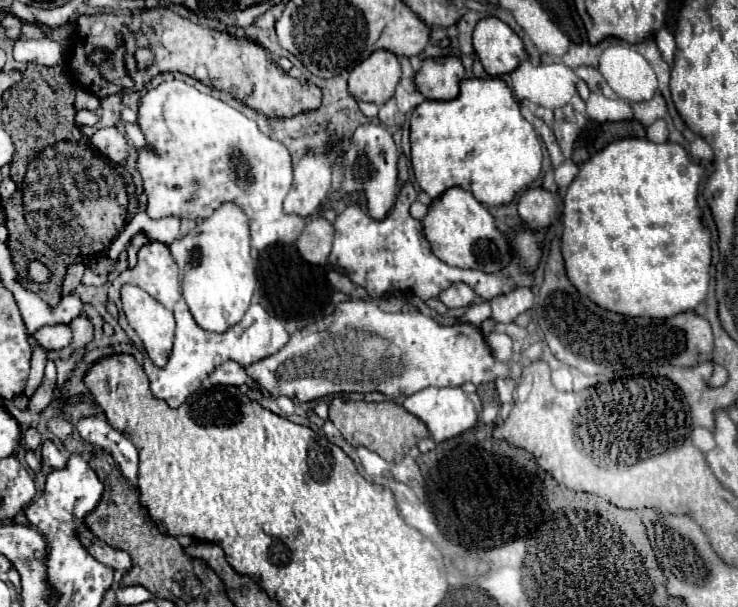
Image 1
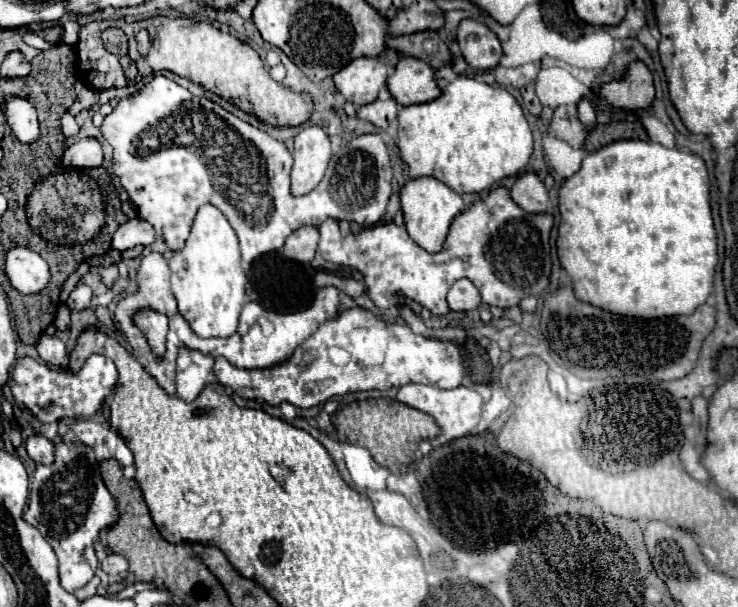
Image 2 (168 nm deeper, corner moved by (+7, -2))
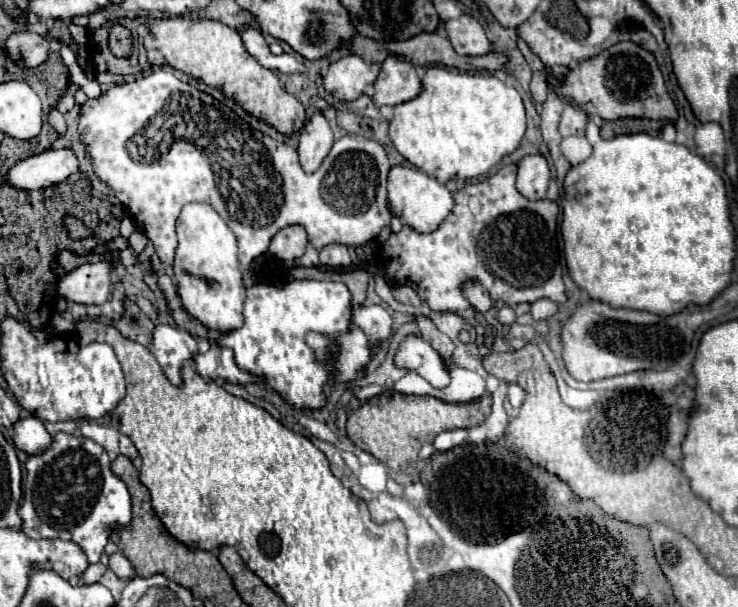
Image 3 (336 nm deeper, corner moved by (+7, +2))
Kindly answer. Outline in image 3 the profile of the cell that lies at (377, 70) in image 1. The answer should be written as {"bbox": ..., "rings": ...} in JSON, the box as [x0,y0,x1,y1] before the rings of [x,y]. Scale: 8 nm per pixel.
{"bbox":[323,54,381,100],"rings":[[[347,54],[333,62],[323,76],[325,90],[337,100],[357,100],[381,72],[381,64],[365,62],[357,54]]]}

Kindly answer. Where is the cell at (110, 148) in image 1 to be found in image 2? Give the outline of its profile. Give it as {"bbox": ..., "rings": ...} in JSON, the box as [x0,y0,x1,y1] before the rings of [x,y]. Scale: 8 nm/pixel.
{"bbox":[61,138,103,170],"rings":[[[83,138],[75,142],[61,156],[63,168],[87,170],[87,168],[101,166],[101,162],[103,162],[103,148],[95,138]]]}

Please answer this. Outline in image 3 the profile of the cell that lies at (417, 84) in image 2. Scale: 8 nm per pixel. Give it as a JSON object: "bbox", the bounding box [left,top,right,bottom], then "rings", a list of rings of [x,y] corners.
{"bbox":[373,56,421,106],"rings":[[[389,56],[381,64],[381,74],[375,80],[373,102],[377,106],[397,106],[407,100],[413,100],[421,92],[421,78],[417,70],[407,60],[397,60]]]}

